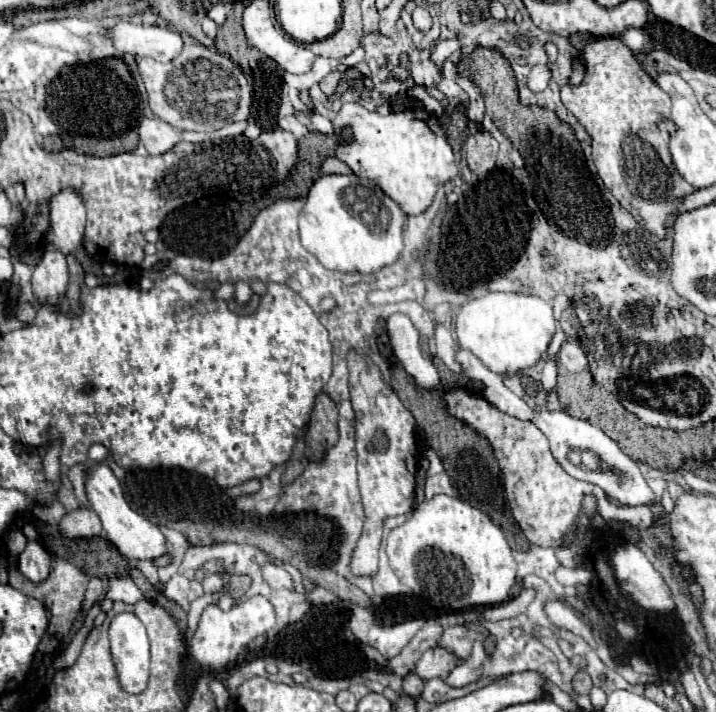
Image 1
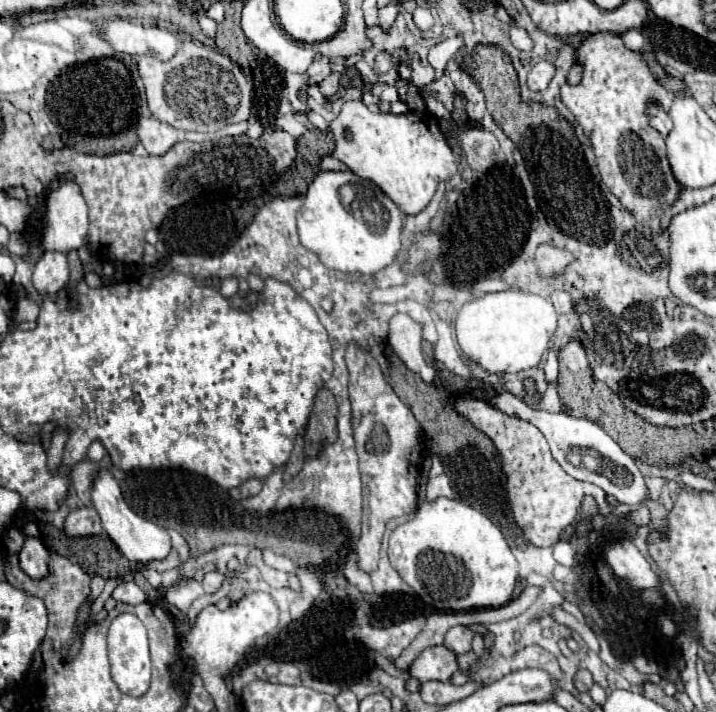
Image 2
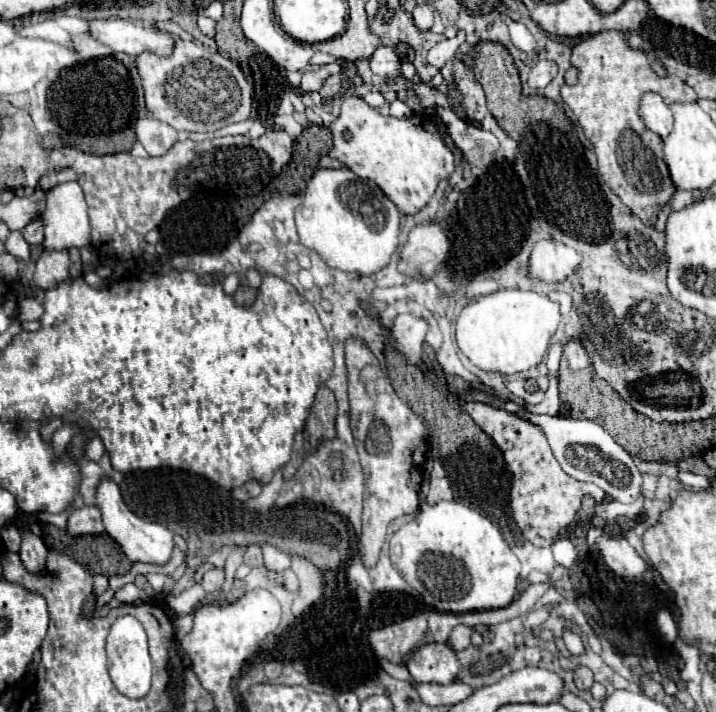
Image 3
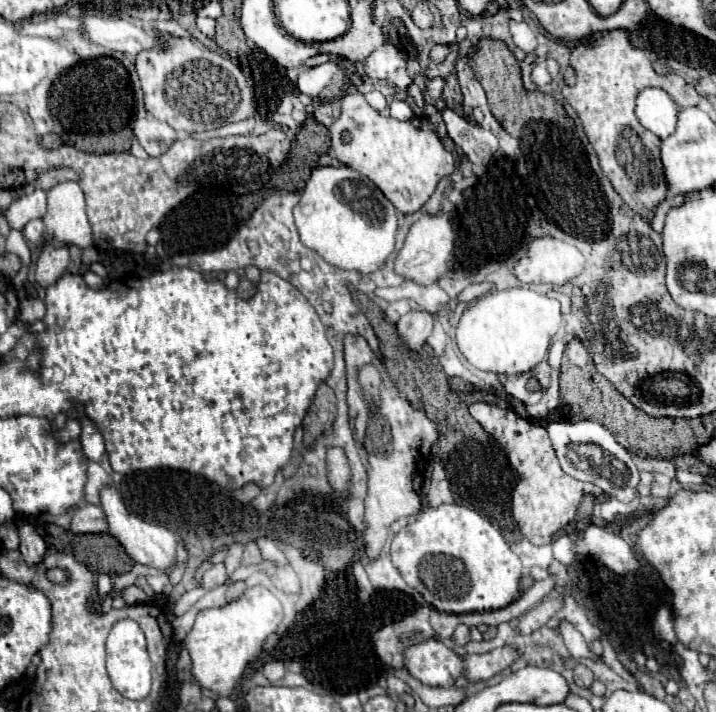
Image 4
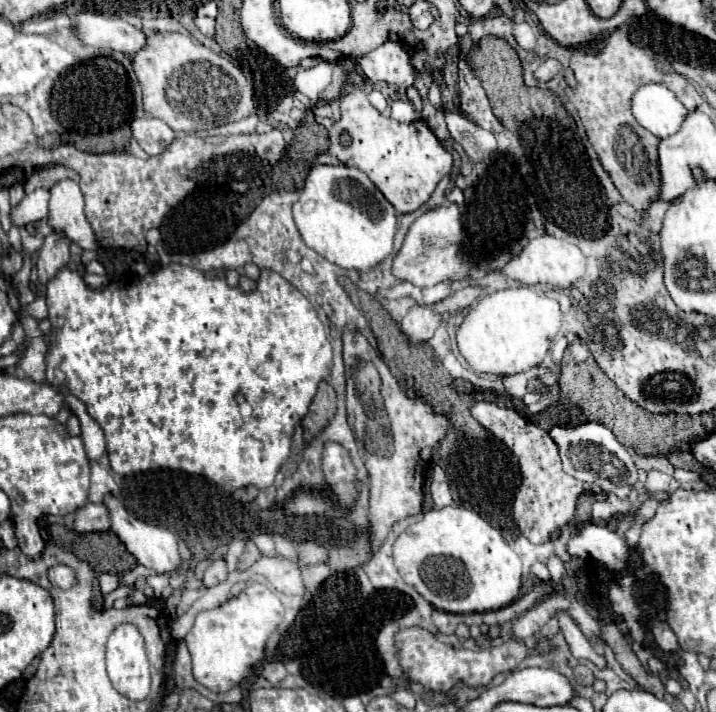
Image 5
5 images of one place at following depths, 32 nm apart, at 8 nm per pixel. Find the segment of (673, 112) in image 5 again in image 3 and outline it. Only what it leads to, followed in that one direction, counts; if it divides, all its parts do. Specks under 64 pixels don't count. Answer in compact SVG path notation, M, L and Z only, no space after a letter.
M650 92L648 96L644 96L640 116L644 118L644 124L656 134L660 134L662 138L666 138L672 132L672 126L674 126L672 108L660 98L660 94Z

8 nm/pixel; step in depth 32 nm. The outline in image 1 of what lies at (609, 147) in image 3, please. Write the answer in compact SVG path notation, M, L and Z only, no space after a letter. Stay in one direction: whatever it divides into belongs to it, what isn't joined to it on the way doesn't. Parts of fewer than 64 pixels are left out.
M596 38L580 52L580 56L586 66L586 78L580 86L564 86L562 102L590 134L592 158L604 186L636 218L638 224L642 224L650 234L658 238L666 238L666 218L678 210L680 202L688 194L696 192L696 188L690 186L676 172L676 166L668 150L670 134L660 130L658 126L660 120L670 118L670 112L672 112L670 96L656 86L656 82L644 72L642 64L636 60L630 48L624 46L618 38Z

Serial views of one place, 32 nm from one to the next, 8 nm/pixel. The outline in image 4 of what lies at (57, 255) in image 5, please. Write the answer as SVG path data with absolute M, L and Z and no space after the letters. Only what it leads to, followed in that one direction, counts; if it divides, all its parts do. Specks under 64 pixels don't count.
M44 246L36 262L36 282L42 288L52 286L58 278L62 278L68 272L68 264L70 264L70 254L66 246L62 248Z

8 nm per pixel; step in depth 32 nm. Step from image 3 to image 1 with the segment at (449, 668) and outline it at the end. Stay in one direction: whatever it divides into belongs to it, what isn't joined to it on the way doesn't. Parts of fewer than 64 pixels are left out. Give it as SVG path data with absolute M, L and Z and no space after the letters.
M440 646L430 648L422 654L422 658L416 664L416 674L422 680L430 680L430 678L446 678L448 672L456 666L456 658L448 652L444 652Z

